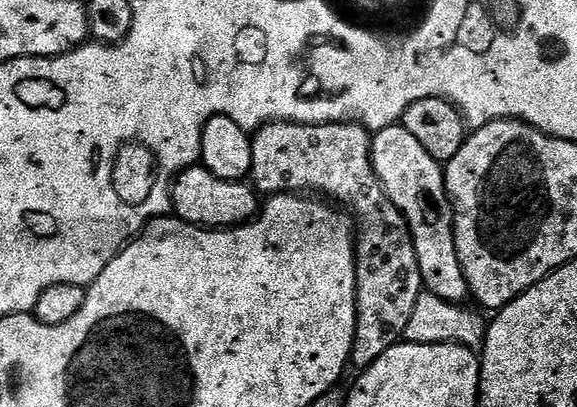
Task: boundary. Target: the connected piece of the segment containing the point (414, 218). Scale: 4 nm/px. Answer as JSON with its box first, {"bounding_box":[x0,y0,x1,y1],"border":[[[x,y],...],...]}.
{"bounding_box":[372,122,470,304],"border":[[[397,122],[372,136],[372,165],[390,202],[394,202],[396,209],[406,218],[414,242],[414,254],[418,254],[424,291],[438,294],[438,298],[452,304],[467,301],[464,299],[469,299],[470,293],[453,236],[452,203],[448,201],[441,161],[430,158],[418,138],[414,138],[403,123]]]}

